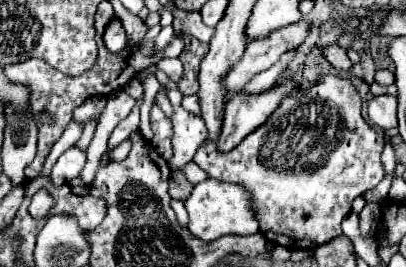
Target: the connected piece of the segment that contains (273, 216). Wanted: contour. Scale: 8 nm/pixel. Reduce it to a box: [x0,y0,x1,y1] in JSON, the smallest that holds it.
[193,74,385,250]

